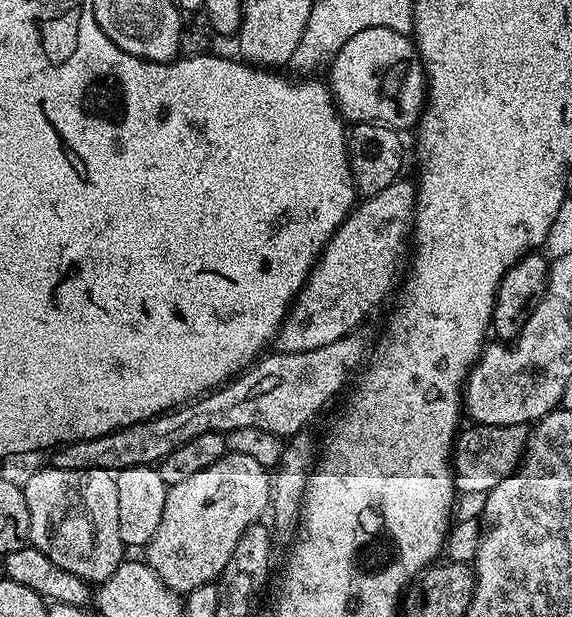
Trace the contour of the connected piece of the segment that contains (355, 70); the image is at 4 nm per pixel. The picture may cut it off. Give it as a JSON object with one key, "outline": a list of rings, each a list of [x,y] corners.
{"outline":[[[366,28],[366,32],[358,32],[342,44],[327,70],[332,100],[341,118],[349,123],[377,122],[404,132],[407,126],[409,129],[419,122],[426,101],[426,79],[424,64],[409,35],[390,28]]]}

